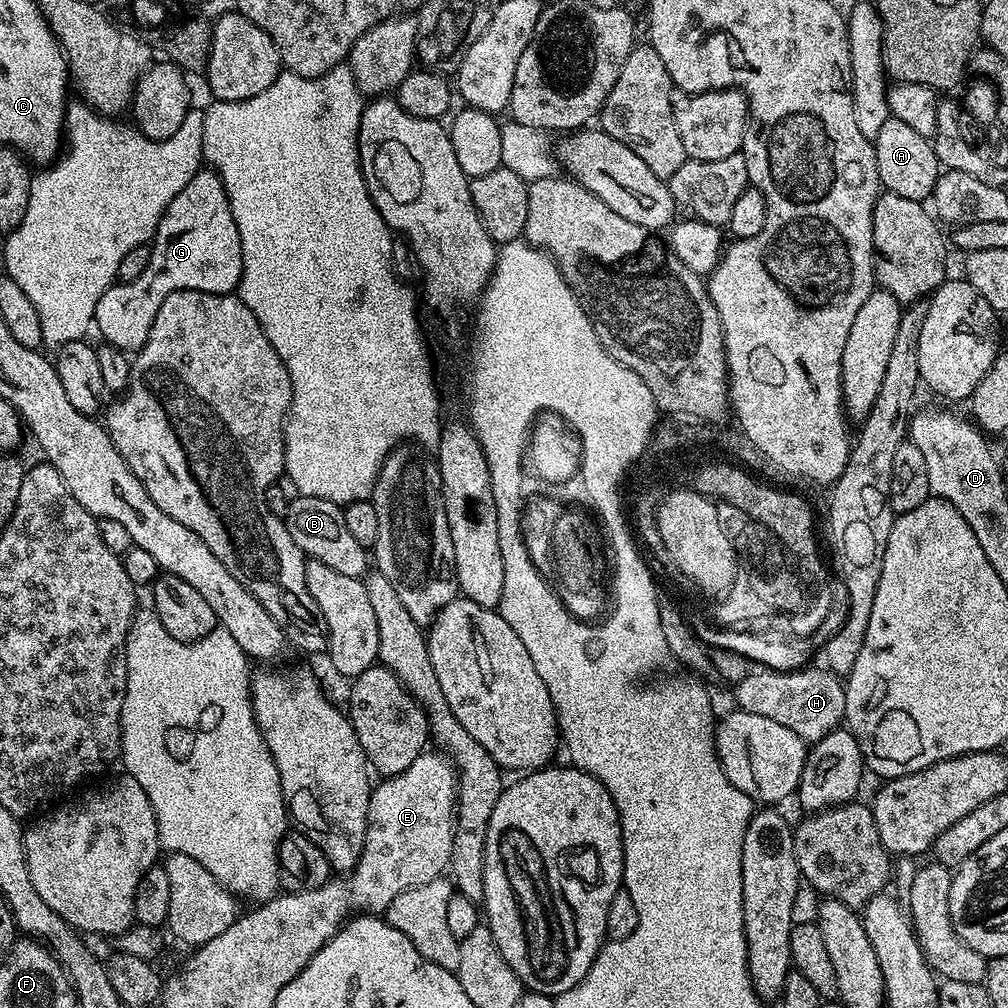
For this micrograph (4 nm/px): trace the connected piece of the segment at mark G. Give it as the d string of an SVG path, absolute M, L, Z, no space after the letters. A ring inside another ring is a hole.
M201 170L178 190L175 198L166 206L162 218L156 227L156 235L150 241L152 253L150 262L146 262L146 270L134 278L134 282L113 283L105 290L102 298L98 298L96 307L95 331L104 335L107 343L121 348L122 351L135 354L145 344L150 334L150 326L166 298L170 294L180 292L184 288L197 288L199 292L223 292L232 294L239 289L242 266L242 238L238 234L238 226L234 222L234 214L230 210L228 195L224 183L214 170Z

